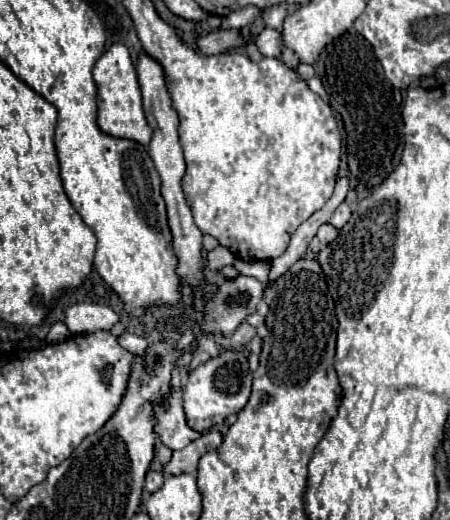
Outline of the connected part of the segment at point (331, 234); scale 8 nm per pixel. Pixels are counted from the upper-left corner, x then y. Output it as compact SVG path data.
M324 223L324 225L318 229L318 235L316 235L316 237L320 239L320 243L322 243L322 247L324 247L324 245L332 243L332 241L338 237L338 231L336 231L332 225Z

